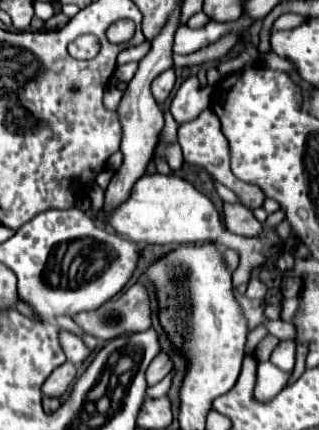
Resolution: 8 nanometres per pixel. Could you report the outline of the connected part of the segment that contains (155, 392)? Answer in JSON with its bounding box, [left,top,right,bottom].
[146,371,174,398]

